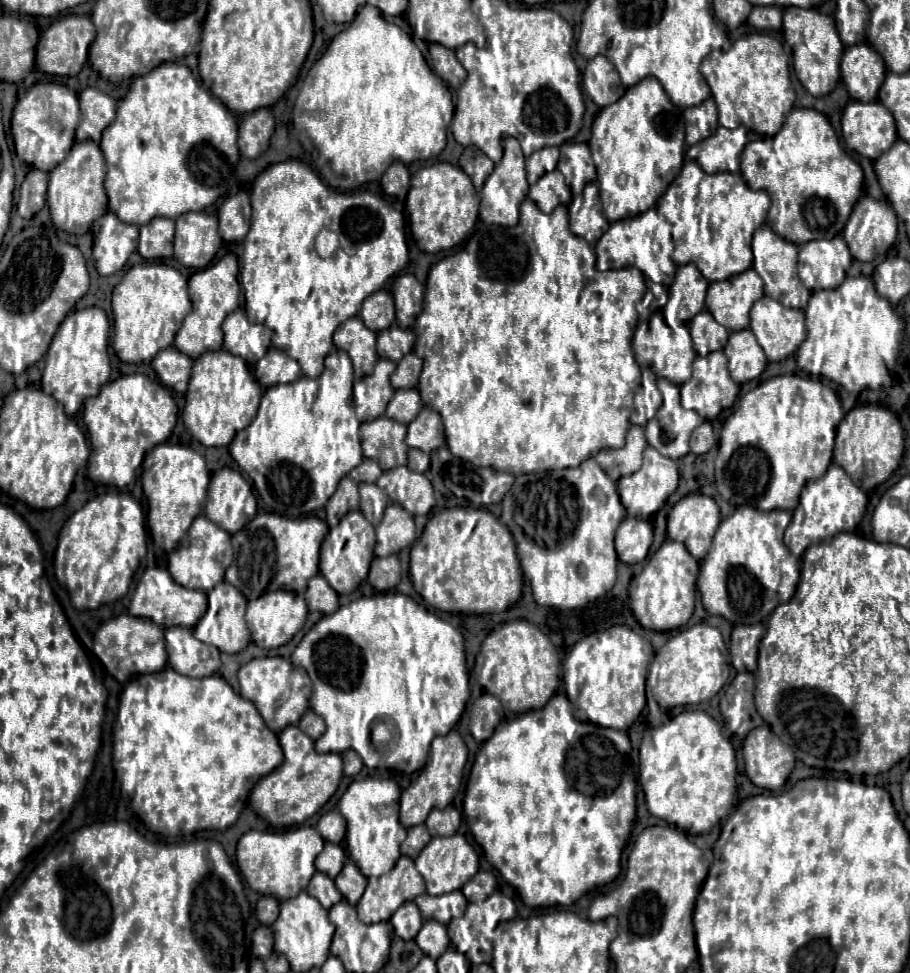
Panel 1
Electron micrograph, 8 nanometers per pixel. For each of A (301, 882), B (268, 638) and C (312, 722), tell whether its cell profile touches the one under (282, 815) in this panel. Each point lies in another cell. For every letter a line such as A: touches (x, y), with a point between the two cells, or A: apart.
A: touches (289, 826)
B: apart
C: touches (306, 733)

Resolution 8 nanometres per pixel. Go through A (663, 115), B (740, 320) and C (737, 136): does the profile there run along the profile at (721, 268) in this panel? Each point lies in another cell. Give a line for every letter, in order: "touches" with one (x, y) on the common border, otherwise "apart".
A: touches (670, 184)
B: touches (730, 276)
C: touches (708, 172)

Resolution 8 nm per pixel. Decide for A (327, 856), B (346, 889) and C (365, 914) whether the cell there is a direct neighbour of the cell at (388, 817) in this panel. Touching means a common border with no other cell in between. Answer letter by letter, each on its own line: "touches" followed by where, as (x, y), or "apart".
A: touches (345, 851)
B: touches (357, 867)
C: touches (386, 872)

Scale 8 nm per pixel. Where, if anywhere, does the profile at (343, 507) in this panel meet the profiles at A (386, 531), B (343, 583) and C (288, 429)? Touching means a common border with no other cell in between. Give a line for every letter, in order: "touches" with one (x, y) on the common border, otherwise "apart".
A: apart
B: touches (341, 519)
C: touches (335, 491)

